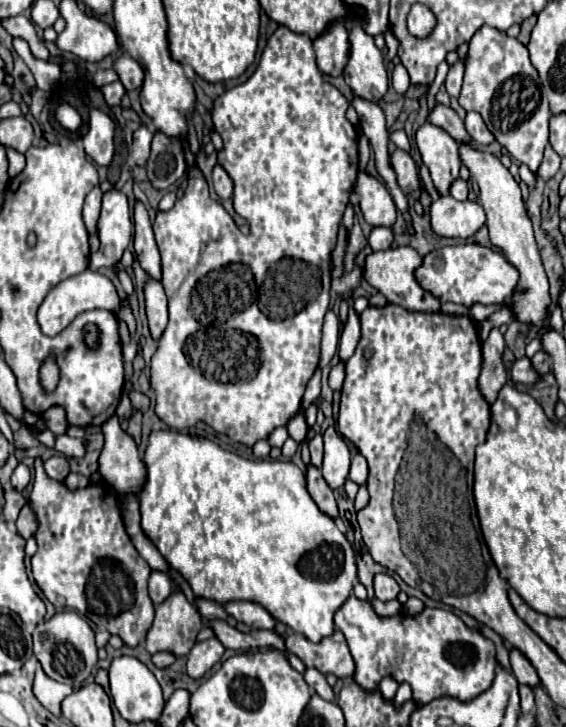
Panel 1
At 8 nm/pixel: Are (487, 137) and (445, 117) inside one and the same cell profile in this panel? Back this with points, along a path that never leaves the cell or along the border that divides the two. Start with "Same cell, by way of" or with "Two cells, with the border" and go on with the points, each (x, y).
Two cells, with the border (463, 120), (465, 130), (470, 134), (470, 137), (473, 139), (474, 144)

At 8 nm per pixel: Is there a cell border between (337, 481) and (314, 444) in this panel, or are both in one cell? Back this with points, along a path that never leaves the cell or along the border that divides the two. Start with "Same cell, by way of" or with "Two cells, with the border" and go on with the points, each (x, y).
Two cells, with the border (321, 469), (323, 465), (324, 456), (323, 435)

